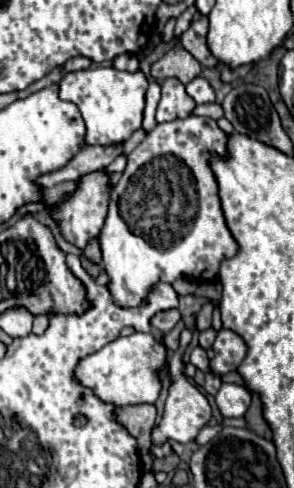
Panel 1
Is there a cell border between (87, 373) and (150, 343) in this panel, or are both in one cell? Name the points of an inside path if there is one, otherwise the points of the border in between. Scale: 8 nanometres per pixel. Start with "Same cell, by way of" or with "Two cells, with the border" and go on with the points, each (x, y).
Same cell, by way of (117, 355)

